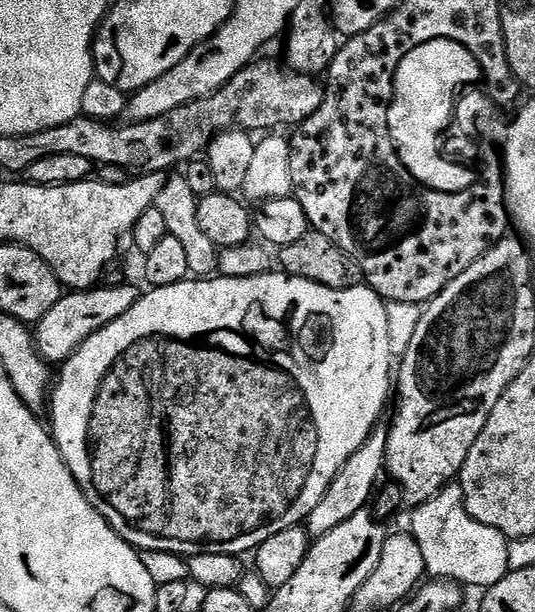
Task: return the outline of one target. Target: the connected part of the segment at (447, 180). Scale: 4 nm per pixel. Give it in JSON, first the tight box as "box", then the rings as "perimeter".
{"box":[388,40,482,194],"perimeter":[[[430,40],[400,61],[394,77],[394,97],[388,103],[388,128],[392,132],[394,151],[421,186],[449,194],[469,188],[470,174],[458,170],[458,166],[446,166],[446,162],[438,158],[438,150],[434,150],[434,138],[438,138],[446,114],[454,114],[454,103],[459,93],[475,85],[482,77],[477,58],[464,45],[452,40]]]}

